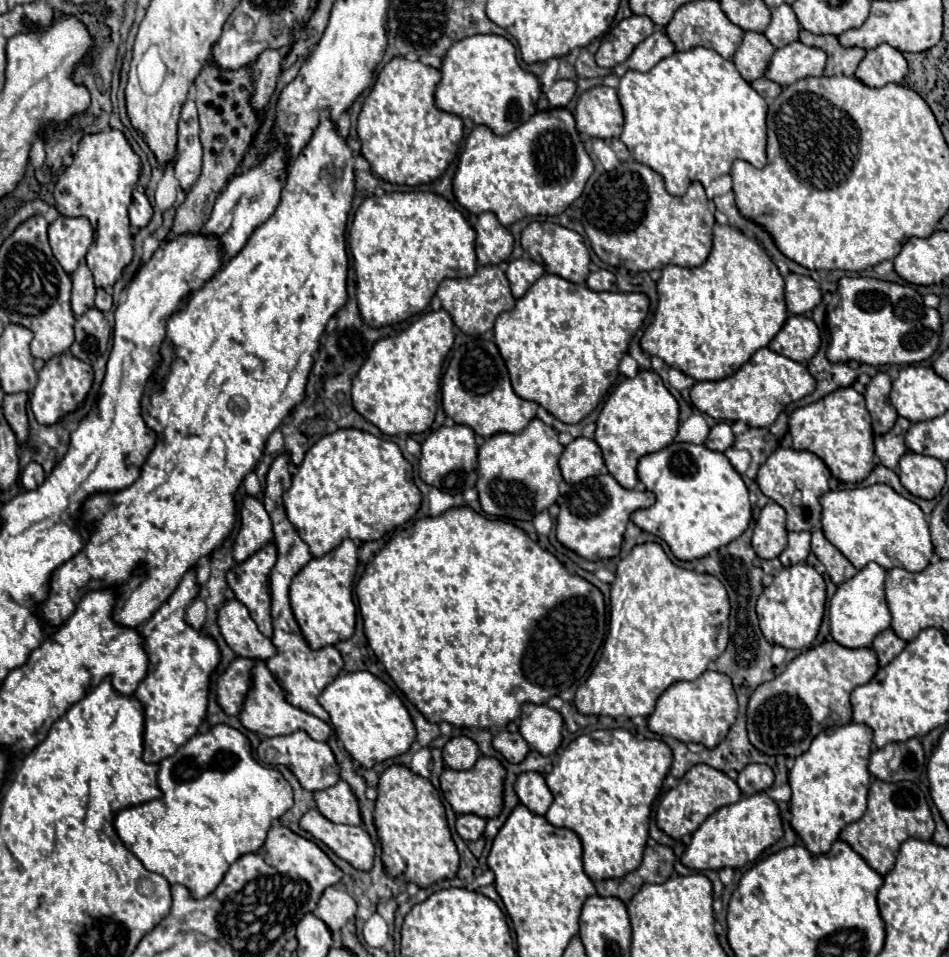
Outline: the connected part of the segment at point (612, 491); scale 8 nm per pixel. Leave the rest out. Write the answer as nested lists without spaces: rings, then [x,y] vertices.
[[[602,473],[582,483],[570,485],[568,493],[560,497],[560,513],[556,517],[556,539],[576,555],[588,561],[612,559],[620,553],[622,535],[630,515],[642,507],[650,507],[654,495],[650,491],[628,491],[620,487],[612,475]]]

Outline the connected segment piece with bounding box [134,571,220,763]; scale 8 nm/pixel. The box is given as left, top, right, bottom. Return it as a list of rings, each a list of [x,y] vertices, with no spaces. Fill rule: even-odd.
[[[188,571],[176,591],[164,604],[138,627],[148,655],[148,675],[134,691],[134,697],[144,705],[144,761],[160,763],[176,753],[192,735],[198,733],[206,717],[210,673],[220,661],[220,651],[208,635],[192,629],[184,621],[185,610],[198,595],[196,573]]]

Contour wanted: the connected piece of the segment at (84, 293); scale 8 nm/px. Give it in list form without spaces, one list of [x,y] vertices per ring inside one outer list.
[[[86,261],[78,265],[78,269],[72,273],[72,311],[76,317],[84,315],[88,309],[94,307],[94,279],[90,269],[86,267]]]

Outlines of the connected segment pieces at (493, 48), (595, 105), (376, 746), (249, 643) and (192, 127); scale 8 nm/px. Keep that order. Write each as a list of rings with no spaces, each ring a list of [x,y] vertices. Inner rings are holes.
[[[474,35],[456,41],[444,55],[442,79],[436,87],[436,107],[440,111],[470,117],[476,125],[486,125],[496,135],[506,135],[526,123],[536,113],[540,81],[522,71],[514,45],[500,35]]]
[[[592,87],[578,97],[576,129],[594,139],[614,139],[622,133],[622,107],[612,87]]]
[[[368,671],[342,673],[318,697],[320,705],[330,713],[330,725],[344,749],[364,769],[374,767],[386,759],[406,753],[416,739],[414,723],[402,699],[378,677]]]
[[[228,599],[218,609],[218,627],[228,647],[240,657],[266,661],[276,653],[272,641],[258,631],[246,605],[238,599]]]
[[[186,101],[178,121],[178,159],[174,165],[180,187],[188,191],[200,177],[202,167],[202,145],[198,139],[198,113],[194,101]]]

